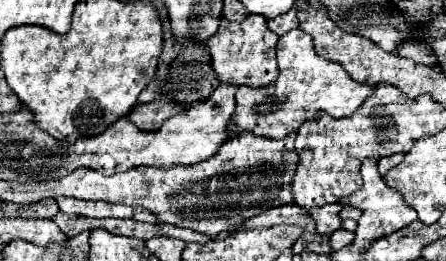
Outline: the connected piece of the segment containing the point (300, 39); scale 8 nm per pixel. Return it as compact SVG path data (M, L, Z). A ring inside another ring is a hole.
M293 29L283 37L279 37L277 63L281 71L277 85L269 85L265 89L247 89L247 87L237 89L235 95L237 107L227 125L229 139L243 131L269 139L283 139L289 133L295 133L303 125L303 121L317 119L319 111L325 111L335 119L349 117L367 97L371 97L373 87L365 87L359 85L357 81L351 81L351 77L347 77L347 71L343 71L341 65L335 65L333 61L319 57L313 49L313 39L301 29ZM269 101L273 103L271 109L265 111L257 109L259 103L269 103Z

